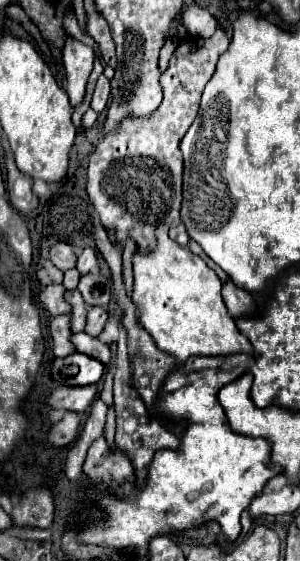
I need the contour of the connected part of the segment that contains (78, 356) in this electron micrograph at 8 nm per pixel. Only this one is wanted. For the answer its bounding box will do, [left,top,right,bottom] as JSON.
[60,353,104,385]

